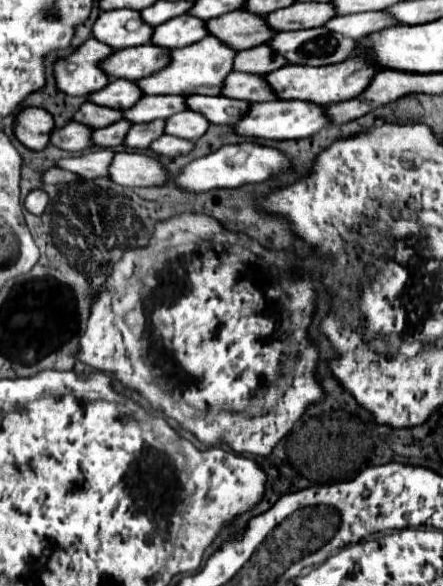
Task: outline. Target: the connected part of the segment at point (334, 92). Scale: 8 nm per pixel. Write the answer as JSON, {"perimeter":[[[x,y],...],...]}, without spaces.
{"perimeter":[[[347,58],[345,62],[339,62],[333,66],[321,66],[321,68],[283,66],[279,70],[265,74],[265,82],[271,86],[271,90],[279,100],[305,100],[317,106],[327,106],[327,104],[343,102],[361,94],[361,90],[365,90],[365,84],[369,84],[369,78],[373,78],[375,72],[377,68],[369,66],[365,58]]]}

